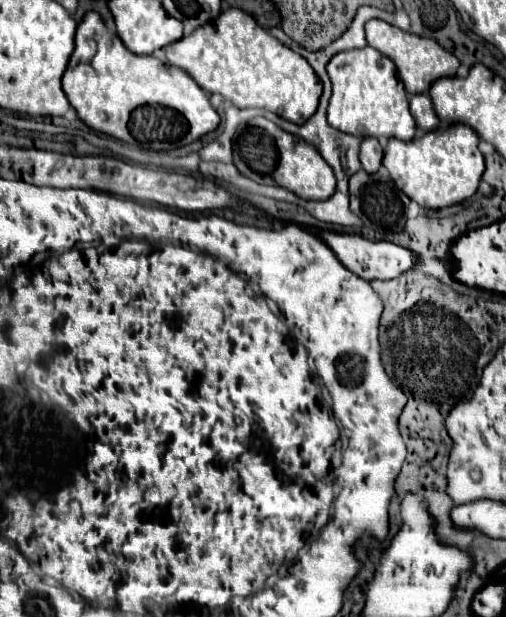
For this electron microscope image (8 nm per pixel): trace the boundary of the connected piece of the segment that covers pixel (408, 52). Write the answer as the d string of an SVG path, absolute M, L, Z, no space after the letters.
M381 19L369 21L365 25L365 33L367 33L367 43L371 47L375 47L377 51L381 51L383 55L389 55L389 59L393 59L393 63L397 65L397 71L401 75L401 81L411 95L427 93L433 81L441 79L441 77L453 77L459 67L459 59L453 53L445 51L441 45L437 45L433 39L425 39L425 37L401 31L399 27L393 27Z

